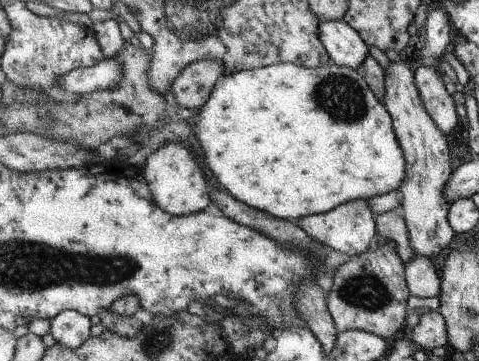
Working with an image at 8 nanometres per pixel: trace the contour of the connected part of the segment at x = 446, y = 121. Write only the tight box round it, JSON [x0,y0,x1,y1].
[417,64,457,137]

